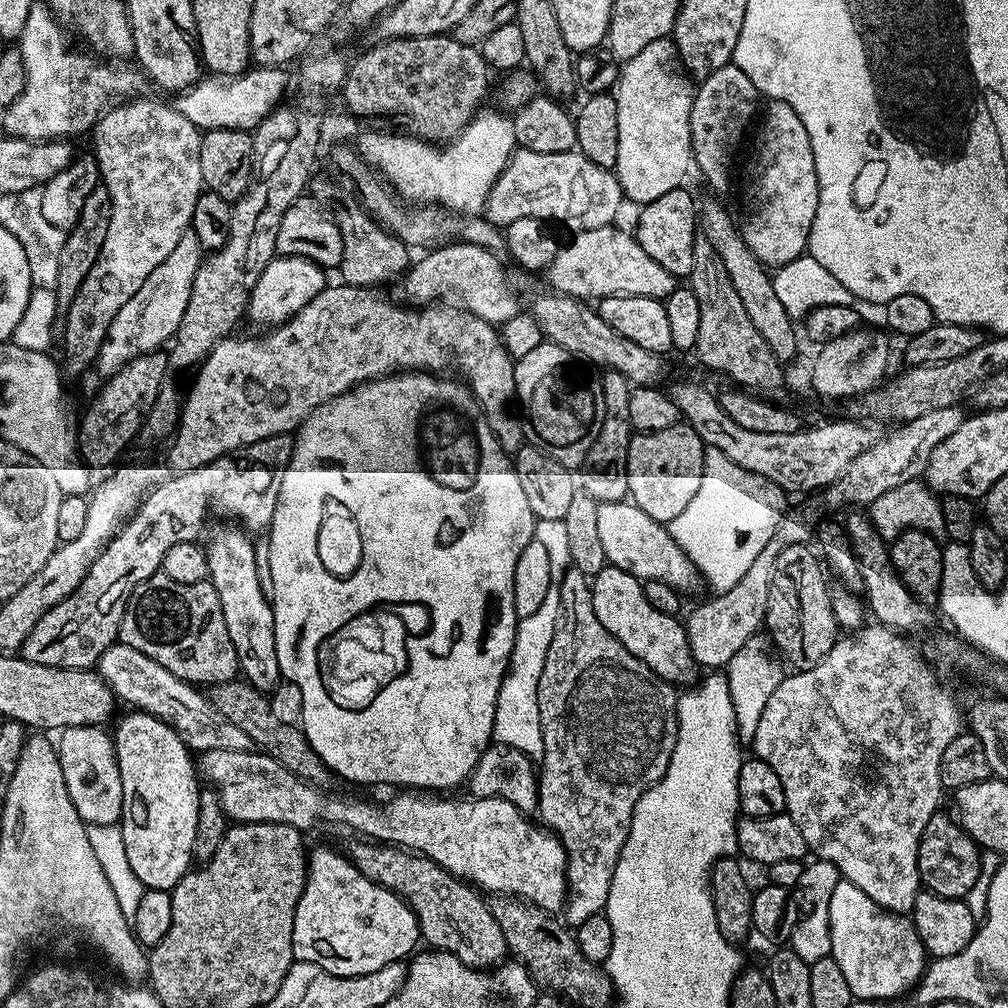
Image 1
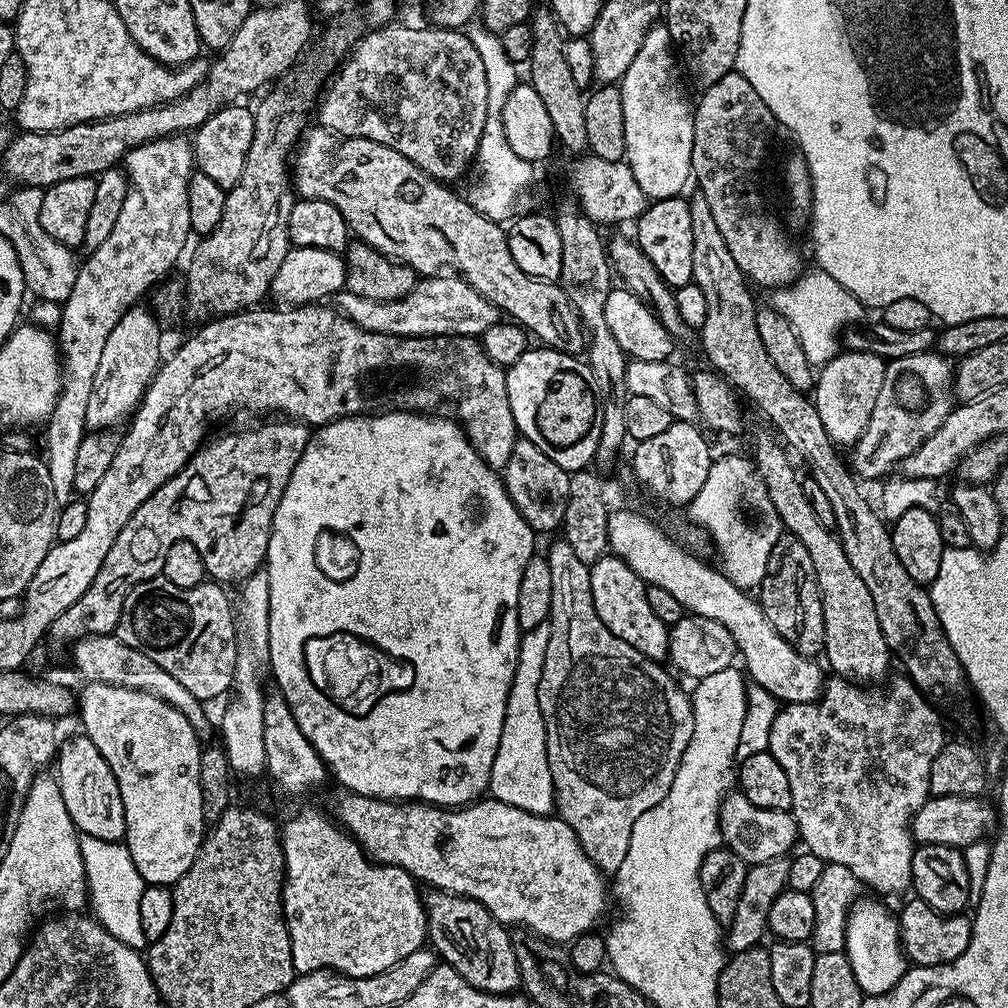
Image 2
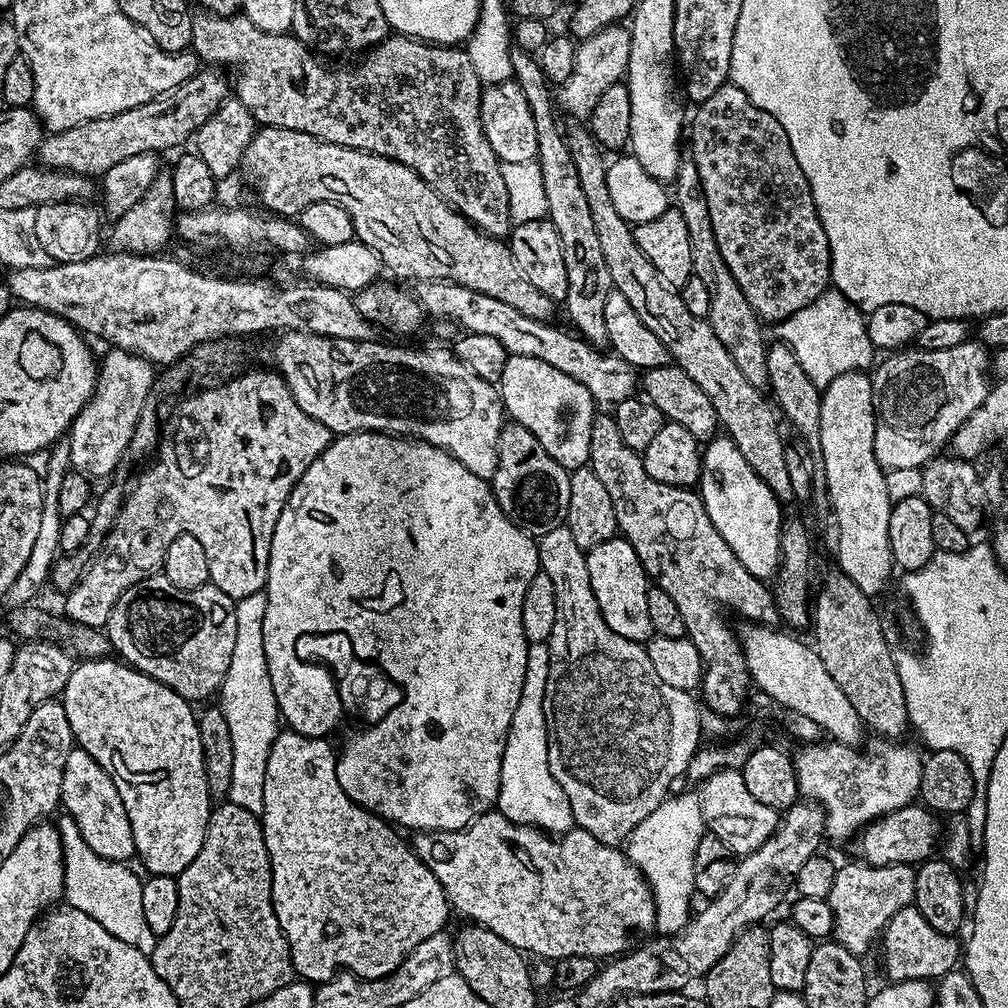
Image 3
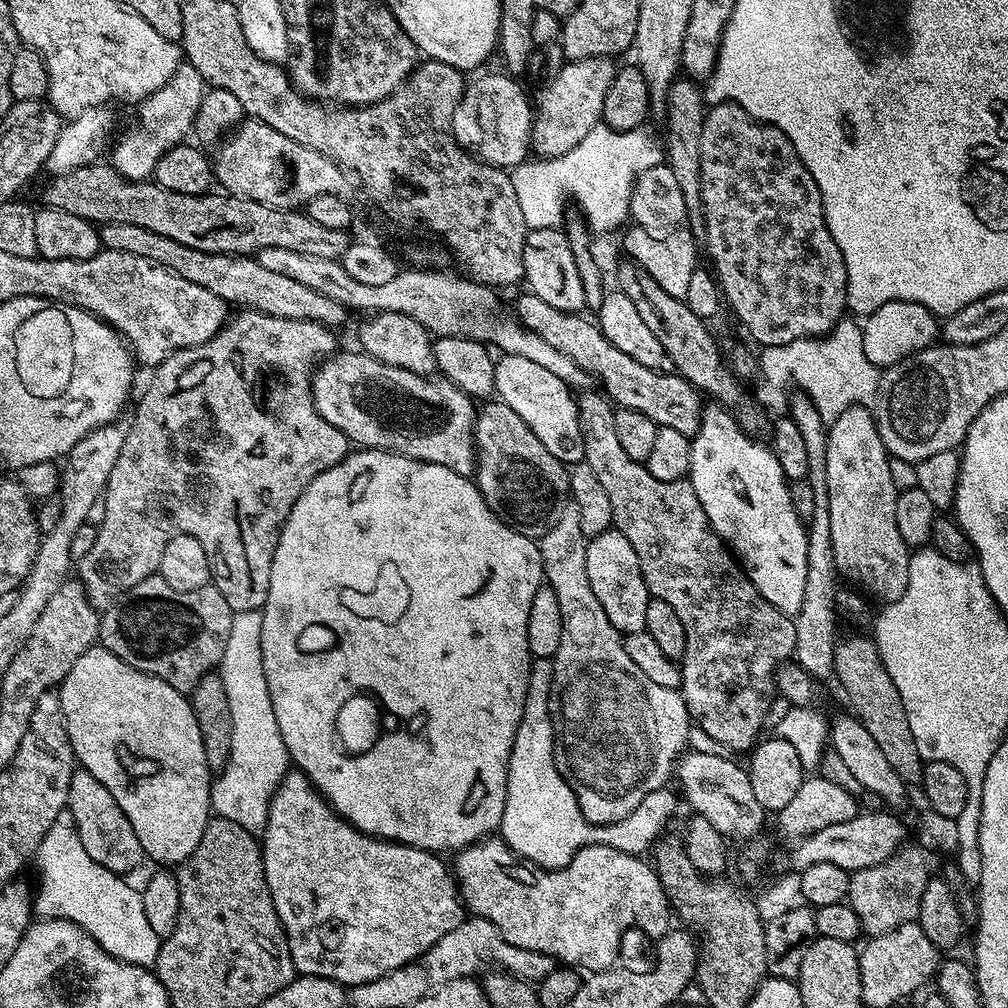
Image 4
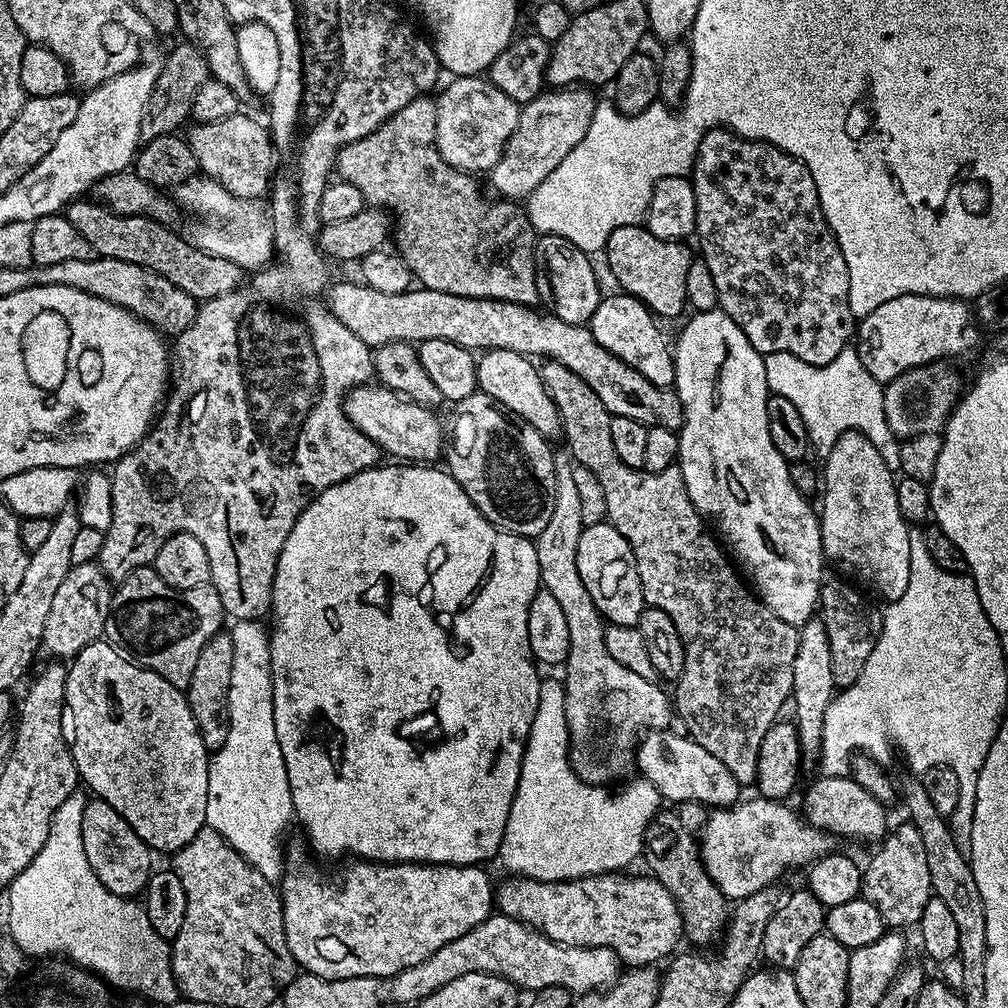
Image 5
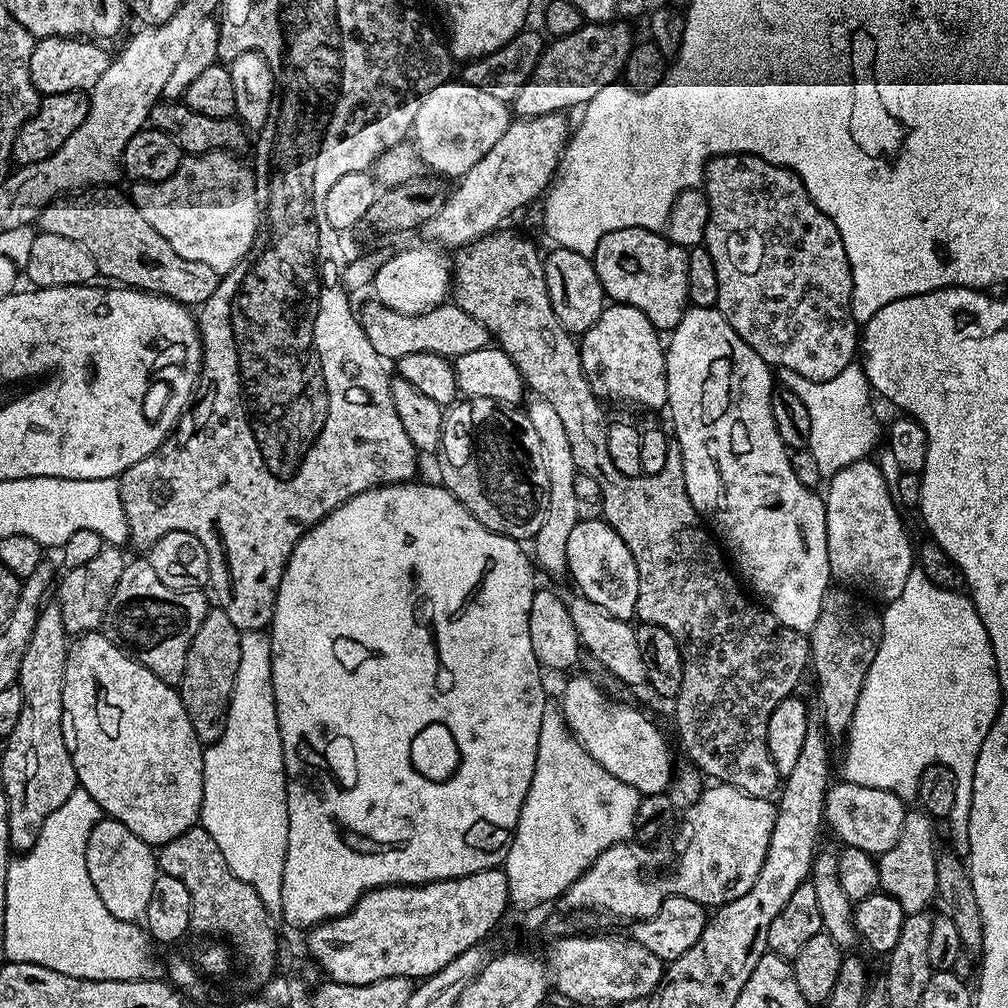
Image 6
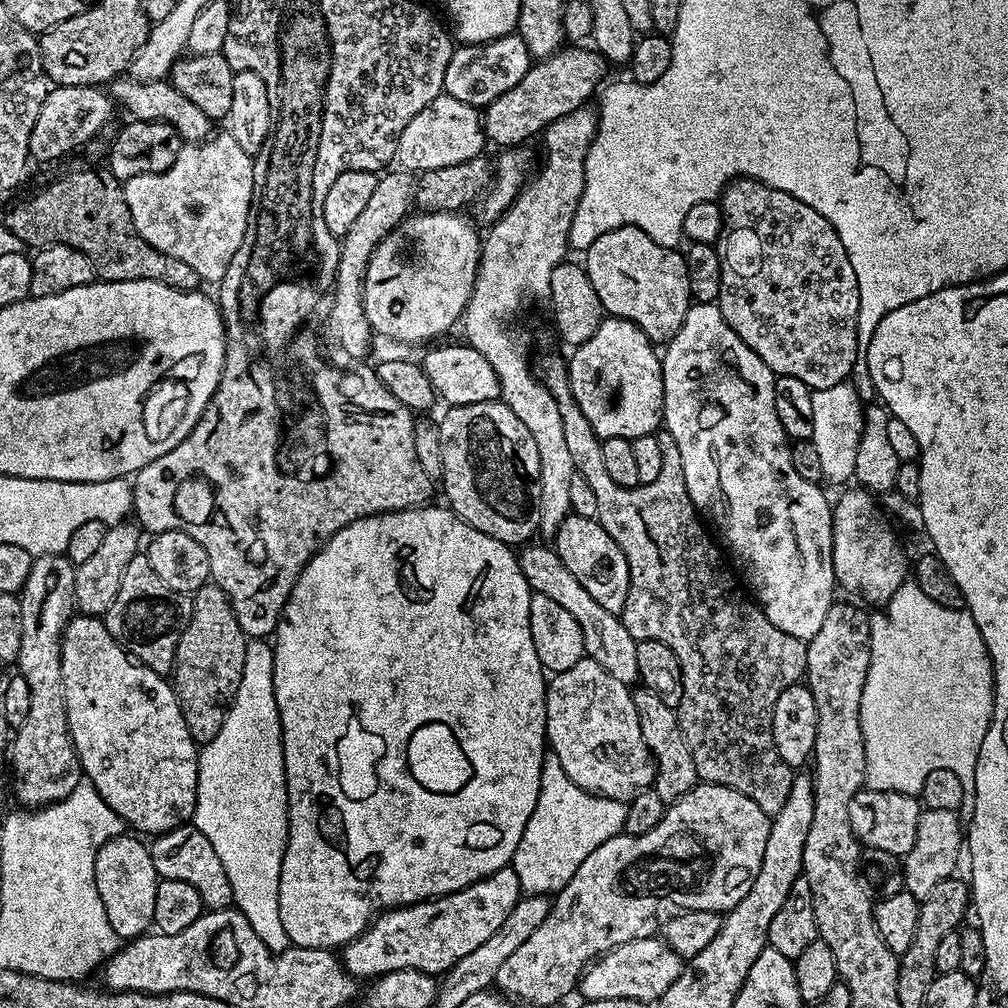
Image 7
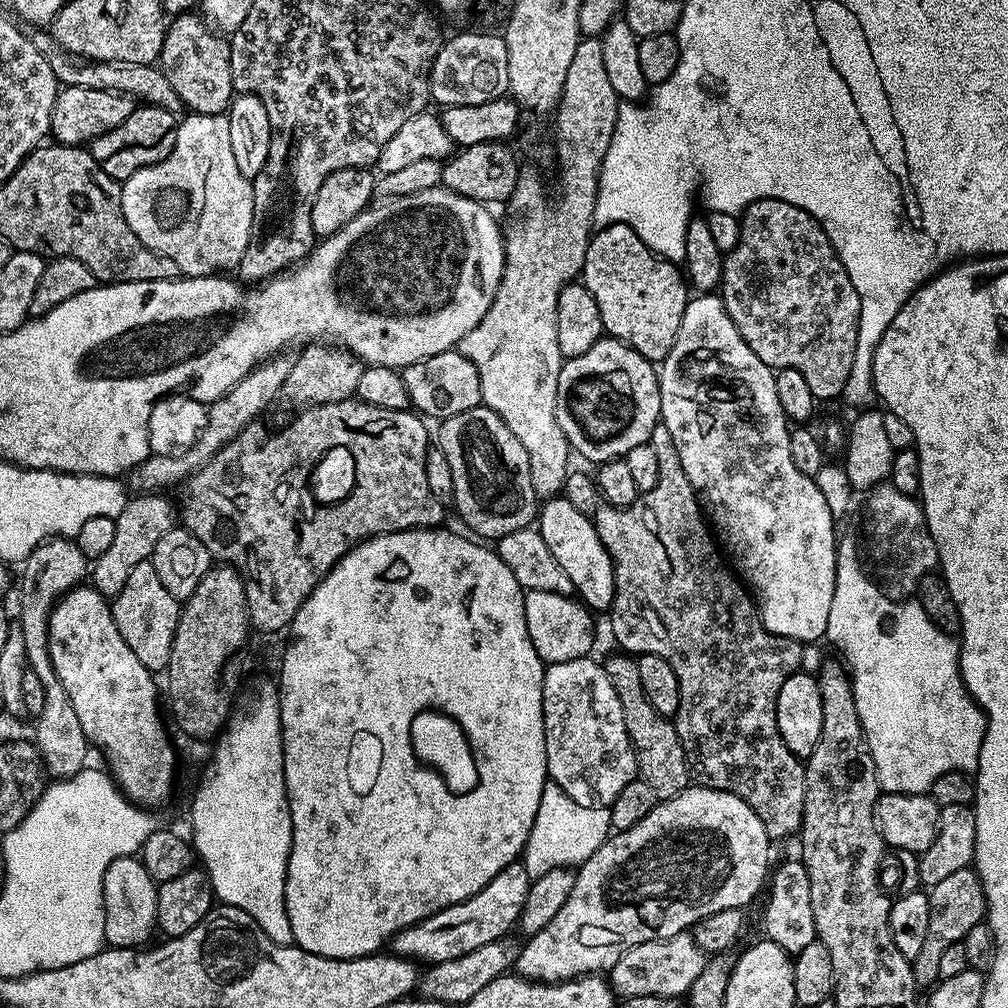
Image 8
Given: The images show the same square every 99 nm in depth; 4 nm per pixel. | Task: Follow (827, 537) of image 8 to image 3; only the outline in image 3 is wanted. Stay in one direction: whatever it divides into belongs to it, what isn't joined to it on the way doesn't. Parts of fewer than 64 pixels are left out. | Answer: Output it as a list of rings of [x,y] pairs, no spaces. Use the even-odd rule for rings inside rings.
[[[720,434],[707,441],[702,452],[698,491],[700,501],[706,506],[706,514],[710,514],[710,522],[714,522],[718,534],[726,538],[726,546],[734,550],[738,562],[759,580],[775,577],[780,567],[782,504],[770,486],[750,470],[750,462],[742,458],[738,446],[734,446],[728,435]]]

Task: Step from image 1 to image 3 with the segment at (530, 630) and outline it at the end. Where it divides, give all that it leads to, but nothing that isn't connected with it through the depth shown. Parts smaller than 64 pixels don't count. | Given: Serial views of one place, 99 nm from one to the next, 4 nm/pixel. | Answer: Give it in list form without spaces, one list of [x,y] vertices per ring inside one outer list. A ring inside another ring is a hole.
[[[529,644],[526,678],[522,678],[522,698],[518,698],[518,710],[514,710],[514,722],[510,722],[506,750],[502,754],[500,793],[496,799],[496,808],[515,824],[529,824],[542,832],[563,834],[573,827],[574,821],[566,790],[562,790],[562,786],[558,786],[558,778],[550,774],[544,713],[546,678],[550,678],[548,645]]]

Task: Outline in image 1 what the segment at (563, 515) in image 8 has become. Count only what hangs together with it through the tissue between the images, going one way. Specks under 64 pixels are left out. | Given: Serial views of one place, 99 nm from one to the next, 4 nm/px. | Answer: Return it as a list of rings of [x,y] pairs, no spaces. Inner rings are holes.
[[[605,566],[599,574],[591,577],[590,587],[594,614],[598,614],[598,622],[602,622],[602,626],[606,626],[606,630],[610,630],[610,634],[614,634],[614,638],[618,638],[618,642],[622,642],[622,646],[626,646],[626,650],[630,650],[630,654],[634,654],[634,658],[646,662],[646,666],[650,666],[650,670],[654,670],[654,674],[658,674],[658,678],[662,678],[667,684],[692,686],[697,683],[698,665],[690,650],[687,627],[677,617],[662,614],[662,610],[654,610],[654,606],[650,606],[650,602],[646,602],[644,586],[638,577],[626,574],[626,570]]]

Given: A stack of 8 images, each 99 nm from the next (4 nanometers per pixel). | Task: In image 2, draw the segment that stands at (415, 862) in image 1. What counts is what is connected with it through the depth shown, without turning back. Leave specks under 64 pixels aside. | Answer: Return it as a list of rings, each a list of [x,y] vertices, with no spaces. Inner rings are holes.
[[[428,890],[422,896],[428,914],[427,943],[437,957],[448,964],[470,986],[495,996],[507,996],[521,987],[520,967],[514,954],[509,929],[478,902],[452,892]]]

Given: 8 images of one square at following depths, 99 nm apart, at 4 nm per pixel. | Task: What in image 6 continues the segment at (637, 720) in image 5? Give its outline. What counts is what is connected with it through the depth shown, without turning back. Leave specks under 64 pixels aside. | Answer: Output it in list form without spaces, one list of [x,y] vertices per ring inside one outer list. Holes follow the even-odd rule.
[[[539,398],[530,400],[527,401],[529,404],[526,404],[526,411],[542,442],[542,458],[546,462],[546,475],[550,478],[550,502],[546,506],[546,522],[542,522],[542,530],[538,530],[538,534],[531,541],[530,552],[541,573],[544,571],[552,576],[563,577],[568,570],[566,545],[574,526],[580,521],[574,498],[574,478],[577,471],[570,451],[570,441],[558,414],[550,407],[550,402]]]

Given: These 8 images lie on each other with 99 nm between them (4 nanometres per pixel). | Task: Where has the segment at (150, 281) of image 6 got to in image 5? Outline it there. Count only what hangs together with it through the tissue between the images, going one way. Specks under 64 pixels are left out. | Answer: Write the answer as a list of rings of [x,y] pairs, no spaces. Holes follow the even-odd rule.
[[[77,198],[68,205],[66,215],[70,226],[90,242],[97,257],[114,258],[118,262],[132,262],[160,274],[178,290],[186,290],[198,302],[213,300],[240,287],[245,279],[245,269],[239,268],[230,258],[218,258],[218,254],[206,254],[206,250],[196,247],[195,243],[183,240],[167,224],[159,224],[149,216],[123,216],[114,214],[109,208],[88,198]]]

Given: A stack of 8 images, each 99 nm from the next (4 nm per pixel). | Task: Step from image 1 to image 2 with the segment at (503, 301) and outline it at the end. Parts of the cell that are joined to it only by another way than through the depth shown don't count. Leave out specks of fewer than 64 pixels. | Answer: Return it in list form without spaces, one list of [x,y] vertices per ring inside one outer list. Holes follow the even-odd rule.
[[[437,274],[417,279],[414,290],[400,300],[375,300],[362,298],[350,291],[336,293],[334,304],[344,317],[357,324],[362,330],[370,330],[374,334],[390,334],[391,336],[471,336],[479,338],[490,326],[494,326],[501,319],[500,309],[495,308],[486,298],[474,290],[463,278],[455,274]]]

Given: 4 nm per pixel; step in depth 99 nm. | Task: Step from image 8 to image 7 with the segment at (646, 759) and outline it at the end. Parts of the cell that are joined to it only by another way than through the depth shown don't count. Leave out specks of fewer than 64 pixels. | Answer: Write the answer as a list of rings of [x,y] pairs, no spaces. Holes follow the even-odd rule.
[[[643,686],[637,687],[632,692],[632,701],[634,710],[638,710],[638,726],[642,726],[642,738],[656,762],[654,791],[658,794],[658,798],[664,800],[665,805],[673,804],[676,800],[681,800],[698,783],[694,758],[680,729],[677,709],[666,706],[666,702],[662,702],[662,698],[654,694],[654,690]]]

